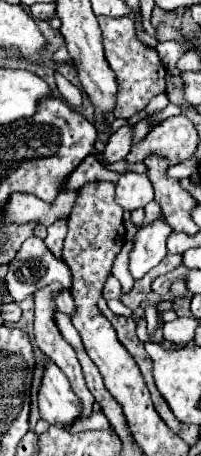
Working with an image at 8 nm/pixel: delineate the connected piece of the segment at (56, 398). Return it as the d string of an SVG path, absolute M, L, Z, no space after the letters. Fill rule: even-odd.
M50 361L46 365L42 387L38 393L38 405L40 415L46 423L62 427L72 425L82 411L80 399L72 391L66 375Z

